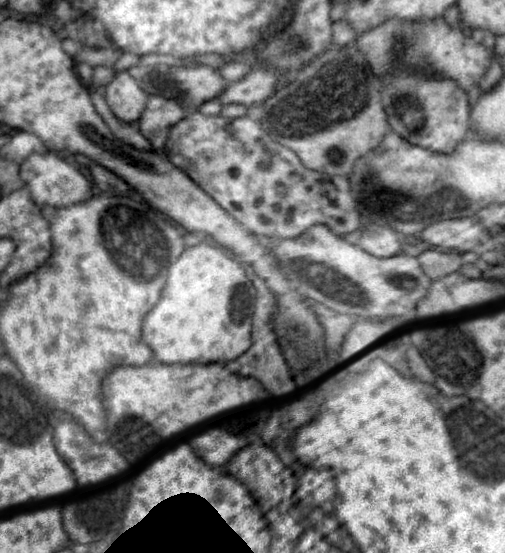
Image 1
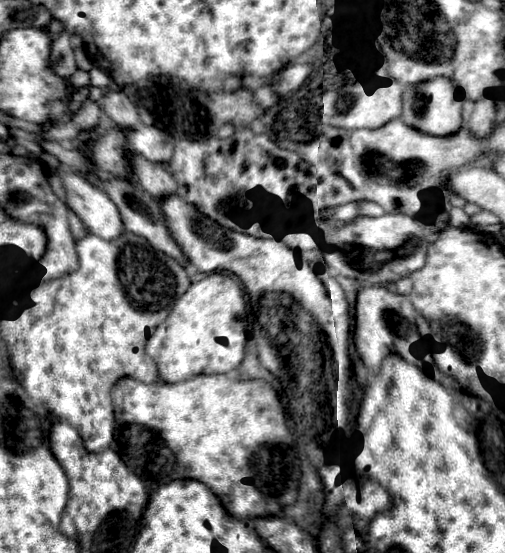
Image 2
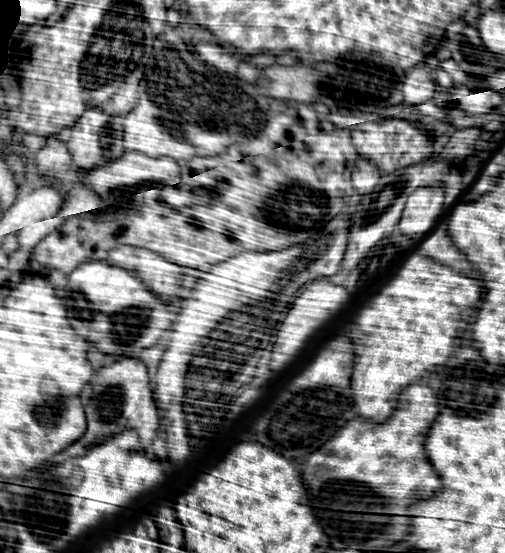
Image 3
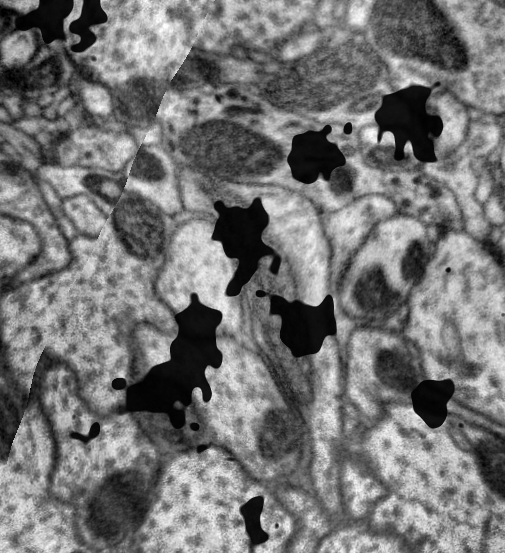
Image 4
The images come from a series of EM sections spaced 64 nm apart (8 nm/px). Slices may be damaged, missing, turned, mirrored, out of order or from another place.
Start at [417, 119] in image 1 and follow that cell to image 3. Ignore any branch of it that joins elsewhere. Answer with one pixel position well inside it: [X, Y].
[95, 139]

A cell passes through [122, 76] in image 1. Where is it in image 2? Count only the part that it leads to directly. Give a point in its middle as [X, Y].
[120, 110]

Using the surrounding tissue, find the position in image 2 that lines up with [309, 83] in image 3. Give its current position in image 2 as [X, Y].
[226, 113]

